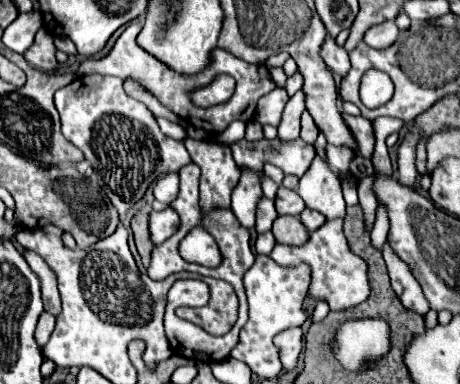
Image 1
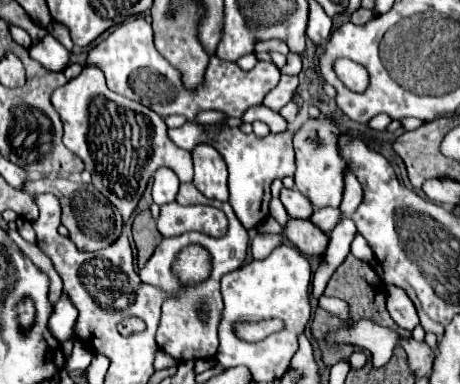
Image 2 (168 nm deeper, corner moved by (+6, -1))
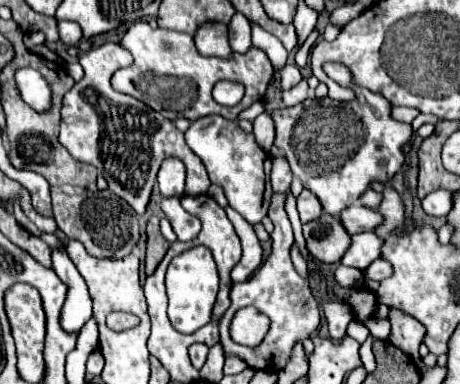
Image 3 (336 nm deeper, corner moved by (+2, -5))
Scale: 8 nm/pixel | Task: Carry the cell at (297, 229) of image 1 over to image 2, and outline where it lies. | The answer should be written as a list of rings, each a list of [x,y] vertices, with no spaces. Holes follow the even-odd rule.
[[[288,219],[282,235],[302,253],[322,255],[328,247],[328,235],[320,231],[310,219]]]

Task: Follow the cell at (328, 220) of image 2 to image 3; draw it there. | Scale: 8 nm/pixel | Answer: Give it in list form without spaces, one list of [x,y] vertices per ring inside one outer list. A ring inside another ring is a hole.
[[[354,203],[348,209],[344,209],[340,213],[340,217],[342,217],[342,223],[350,235],[362,233],[362,231],[374,231],[384,221],[384,217],[376,209],[368,209],[360,203]]]

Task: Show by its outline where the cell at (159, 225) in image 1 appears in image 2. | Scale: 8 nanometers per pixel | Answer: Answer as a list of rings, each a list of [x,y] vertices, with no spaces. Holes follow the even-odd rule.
[[[176,201],[160,207],[156,227],[162,237],[174,237],[186,231],[200,231],[210,237],[226,235],[228,221],[220,209],[208,205],[182,207]]]

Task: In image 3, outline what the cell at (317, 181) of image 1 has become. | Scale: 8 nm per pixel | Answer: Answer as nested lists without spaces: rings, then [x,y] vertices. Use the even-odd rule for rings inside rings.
[[[358,93],[354,101],[308,97],[294,107],[280,107],[272,111],[272,119],[276,123],[274,145],[286,155],[292,173],[302,181],[302,185],[320,199],[326,213],[338,215],[342,209],[358,201],[374,181],[386,183],[400,171],[404,163],[402,145],[410,139],[412,127],[408,123],[394,121],[394,117],[390,117],[390,109],[392,105],[386,101],[386,97],[378,93]]]

